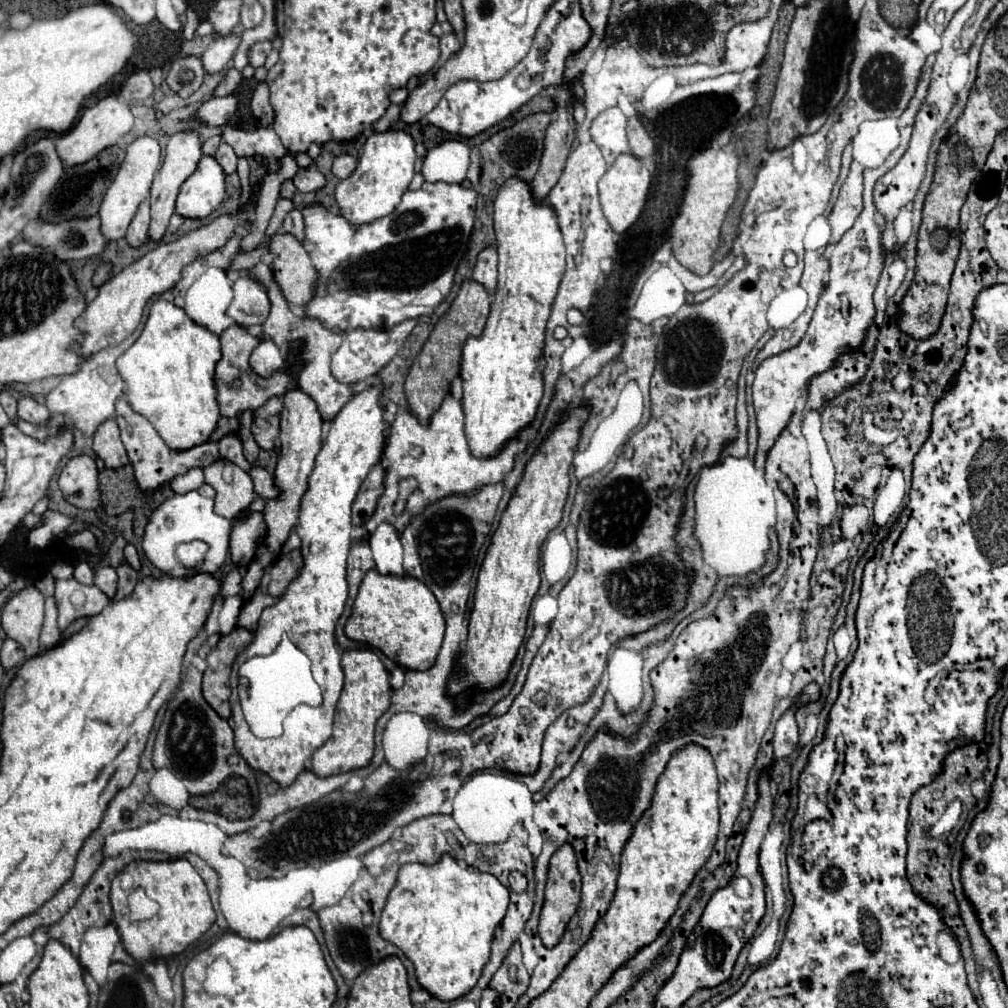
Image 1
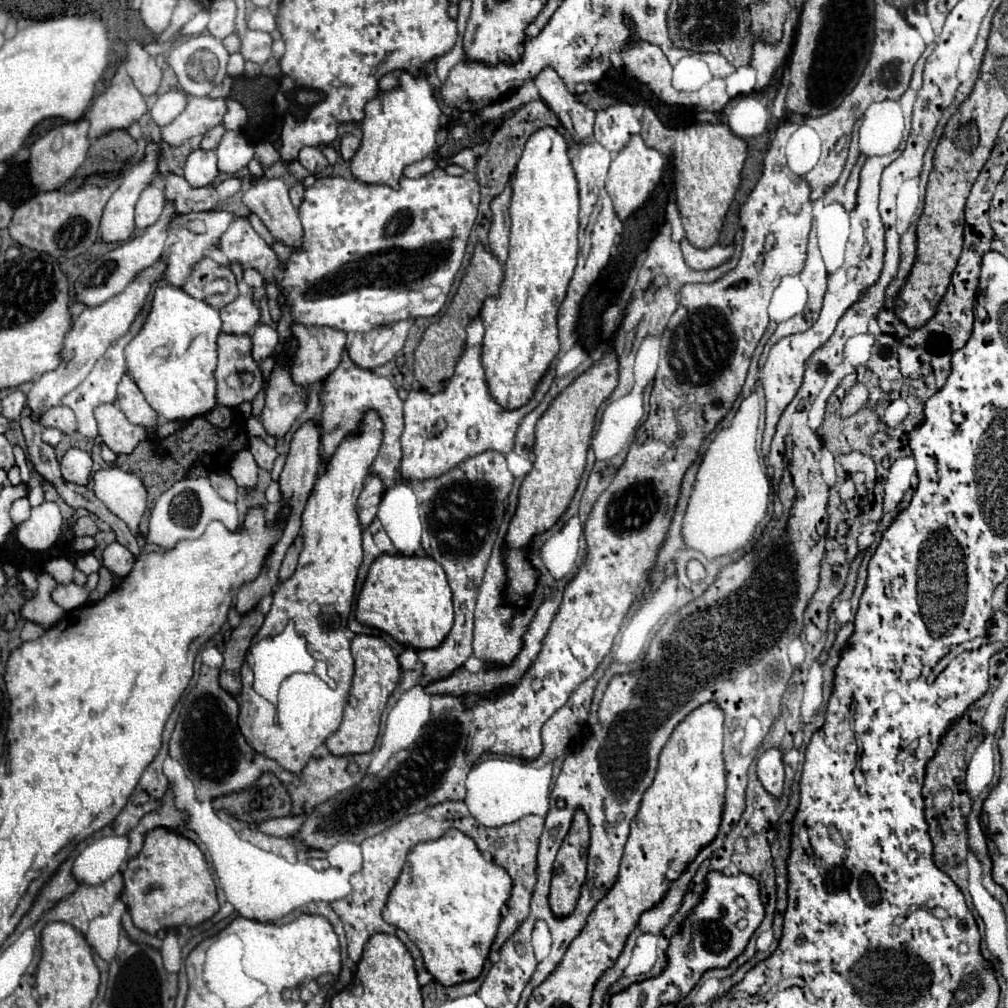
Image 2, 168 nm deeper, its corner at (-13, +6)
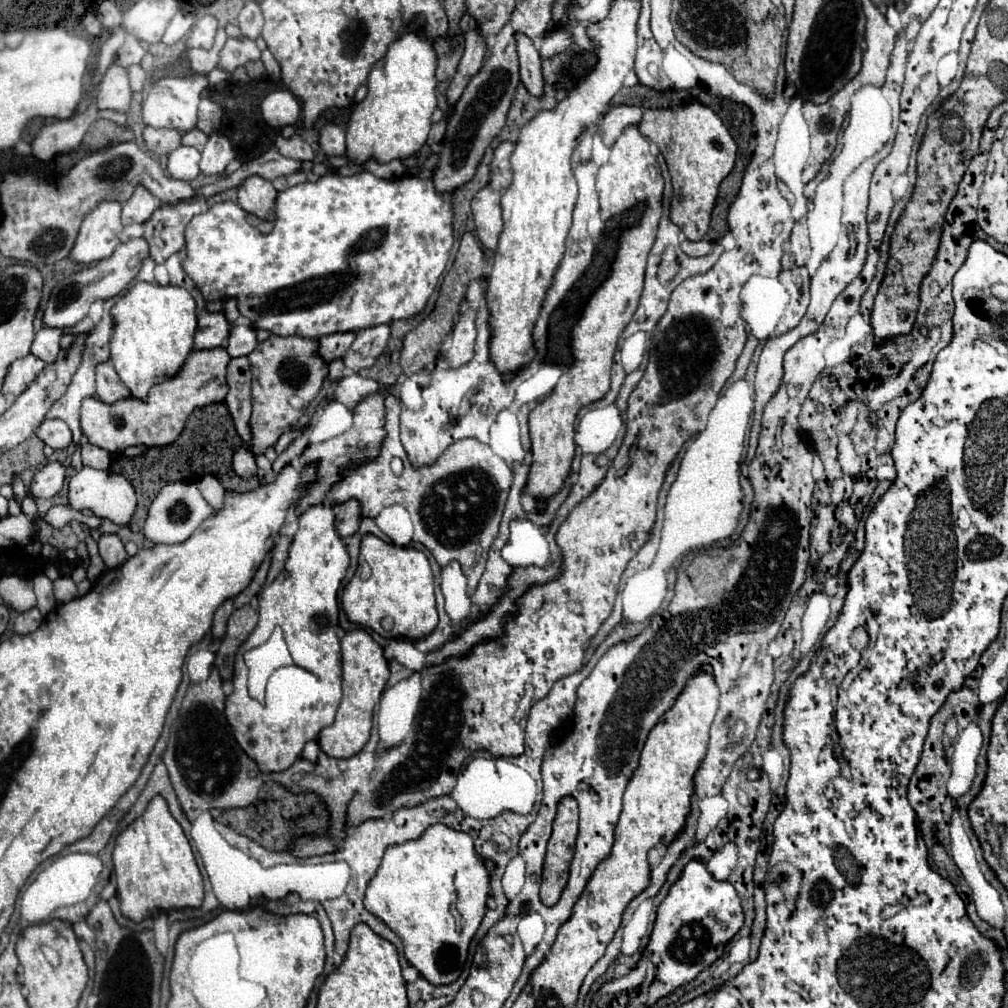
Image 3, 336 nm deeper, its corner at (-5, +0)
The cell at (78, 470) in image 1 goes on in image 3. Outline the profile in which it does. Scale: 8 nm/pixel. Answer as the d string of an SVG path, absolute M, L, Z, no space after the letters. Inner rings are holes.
M52 460L42 470L36 472L32 482L32 496L52 498L56 492L60 492L60 488L64 486L64 480L66 480L66 466Z

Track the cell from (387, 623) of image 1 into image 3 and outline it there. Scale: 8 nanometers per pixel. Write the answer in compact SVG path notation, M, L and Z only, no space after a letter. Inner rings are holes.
M372 534L364 536L360 548L360 564L354 578L344 588L342 608L350 622L372 628L384 638L390 636L380 626L384 618L392 618L394 622L392 638L418 640L430 634L438 626L438 612L434 596L434 576L426 554L414 548L398 548L394 544L386 544Z

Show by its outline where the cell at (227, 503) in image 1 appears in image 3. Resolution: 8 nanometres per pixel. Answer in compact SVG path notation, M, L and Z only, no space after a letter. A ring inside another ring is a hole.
M242 446L242 448L234 454L232 468L234 468L234 472L236 472L240 478L252 478L252 476L256 476L254 454L252 454L246 446Z

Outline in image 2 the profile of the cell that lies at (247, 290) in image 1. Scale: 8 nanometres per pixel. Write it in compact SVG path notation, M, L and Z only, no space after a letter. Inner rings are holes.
M252 290L240 294L234 302L220 308L222 332L226 334L250 334L260 322L260 310L252 302Z

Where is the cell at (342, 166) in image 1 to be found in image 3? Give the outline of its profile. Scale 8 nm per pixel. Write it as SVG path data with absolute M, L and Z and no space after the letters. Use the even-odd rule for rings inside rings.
M328 124L320 130L320 146L328 156L344 156L346 154L346 134L340 126Z

